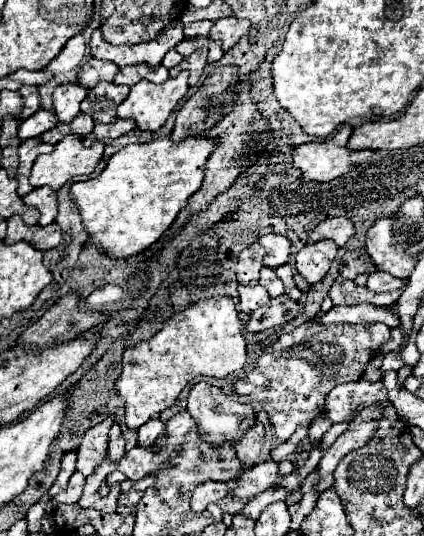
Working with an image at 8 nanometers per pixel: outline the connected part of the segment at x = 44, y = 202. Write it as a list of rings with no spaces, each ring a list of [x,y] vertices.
[[[40,186],[34,188],[30,194],[24,196],[26,206],[36,206],[40,210],[40,226],[52,224],[56,220],[58,214],[58,200],[56,200],[56,192],[50,186]]]

